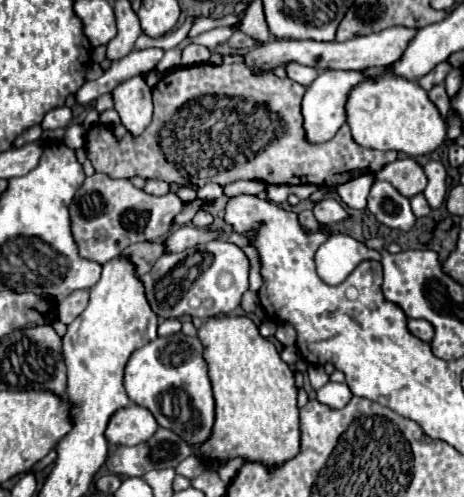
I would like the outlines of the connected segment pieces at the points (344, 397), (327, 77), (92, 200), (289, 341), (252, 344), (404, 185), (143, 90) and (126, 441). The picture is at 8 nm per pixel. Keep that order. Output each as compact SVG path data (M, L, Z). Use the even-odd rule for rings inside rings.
M328 382L316 392L316 400L334 410L344 408L350 402L350 398L352 398L350 388L346 388L346 384L340 382Z
M326 70L326 72L320 72L320 76L306 88L306 94L304 94L304 100L302 100L302 114L304 114L306 138L310 142L320 144L320 142L334 138L334 134L346 122L346 100L350 96L350 92L364 80L366 80L366 76L362 72Z
M94 174L84 180L68 208L78 254L86 260L104 264L134 242L160 240L170 232L172 220L178 212L182 212L184 204L186 202L172 192L164 196L150 196L136 188L130 180L114 180L110 176Z
M280 324L276 332L276 340L284 346L292 346L296 342L296 330L290 324Z
M216 316L208 318L198 328L198 338L204 346L204 360L216 400L216 422L212 438L196 452L204 460L226 462L234 456L244 456L248 462L264 462L268 466L282 464L290 456L298 454L298 406L294 374L286 362L282 362L276 346L262 338L258 326L248 316Z
M400 158L400 160L384 166L376 174L376 178L390 182L406 198L412 198L426 188L426 174L424 174L422 166L412 158Z
M134 76L126 80L126 84L114 88L112 96L114 109L120 114L122 126L132 136L142 134L152 120L152 94L144 76Z
M130 404L122 410L118 410L106 428L106 438L114 446L134 446L140 442L146 442L154 432L158 430L158 422L154 420L152 412L138 406Z

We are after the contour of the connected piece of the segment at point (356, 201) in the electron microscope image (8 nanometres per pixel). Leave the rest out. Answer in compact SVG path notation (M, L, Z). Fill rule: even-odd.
M362 174L358 178L348 180L346 184L340 184L336 192L340 194L342 202L348 204L350 208L366 208L366 198L374 180L376 180L374 174Z

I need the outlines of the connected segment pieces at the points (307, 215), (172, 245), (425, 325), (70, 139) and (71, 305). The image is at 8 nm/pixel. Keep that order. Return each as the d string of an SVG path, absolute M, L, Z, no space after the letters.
M304 210L300 212L300 224L308 230L308 232L314 232L314 230L322 230L318 220L312 216L312 210Z
M180 226L168 238L164 240L164 252L166 254L178 254L184 252L186 248L194 248L198 244L206 244L212 238L216 238L216 232L210 232L208 228L194 228L194 226Z
M408 320L408 328L420 340L432 342L432 338L434 338L434 326L428 320Z
M72 124L66 128L66 134L64 134L64 144L70 146L70 148L82 148L84 146L84 136L86 136L86 130L80 126L80 124Z
M78 290L66 296L64 300L58 302L58 312L60 312L60 322L70 324L88 304L88 290Z

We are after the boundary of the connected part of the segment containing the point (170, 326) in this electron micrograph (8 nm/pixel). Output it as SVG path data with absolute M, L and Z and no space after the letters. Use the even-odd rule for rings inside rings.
M166 319L158 326L159 336L170 336L181 331L182 323L178 319Z

